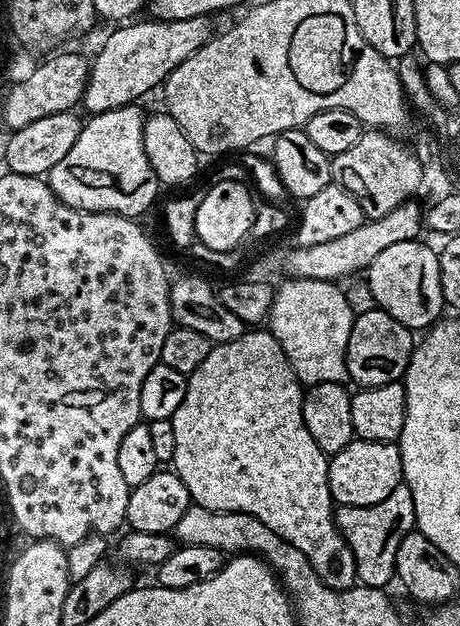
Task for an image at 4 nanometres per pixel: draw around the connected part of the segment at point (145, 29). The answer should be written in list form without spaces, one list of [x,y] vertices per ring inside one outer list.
[[[196,16],[186,20],[148,19],[125,22],[114,27],[117,29],[102,42],[97,57],[92,57],[83,101],[86,113],[106,112],[140,101],[140,96],[147,95],[152,88],[160,89],[175,66],[187,62],[195,50],[205,45],[206,17]]]

